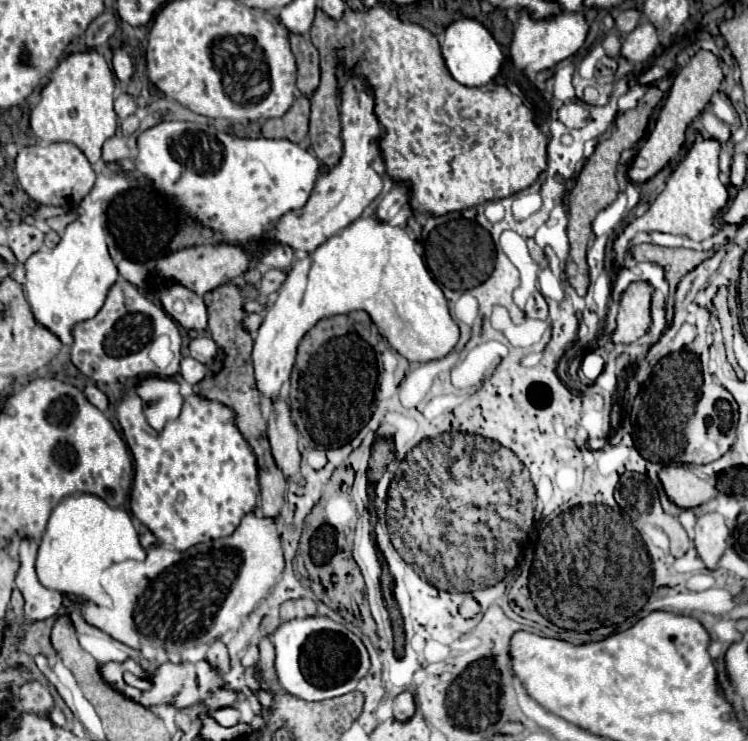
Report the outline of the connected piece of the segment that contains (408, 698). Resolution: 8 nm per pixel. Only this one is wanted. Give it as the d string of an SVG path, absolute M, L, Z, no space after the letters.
M410 691L400 693L394 701L392 701L392 711L394 711L394 719L404 723L408 721L414 713L416 713L416 705L414 705L414 695Z

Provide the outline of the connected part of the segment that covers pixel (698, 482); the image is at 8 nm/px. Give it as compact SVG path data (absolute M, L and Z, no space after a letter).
M668 465L660 471L660 481L668 497L684 509L698 507L714 497L714 489L692 473L686 465Z

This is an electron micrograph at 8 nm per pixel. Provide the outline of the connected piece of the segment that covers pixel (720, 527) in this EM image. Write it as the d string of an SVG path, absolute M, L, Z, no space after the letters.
M706 513L698 517L694 543L696 543L698 555L704 559L708 569L714 569L718 565L720 557L726 551L728 537L730 537L730 531L724 517L720 517L718 513Z

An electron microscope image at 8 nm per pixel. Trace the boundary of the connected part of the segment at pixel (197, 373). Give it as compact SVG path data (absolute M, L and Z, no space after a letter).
M184 357L184 359L180 361L180 375L184 377L186 383L196 385L198 381L204 379L204 375L206 375L206 367L204 367L200 361L192 359L192 357Z

